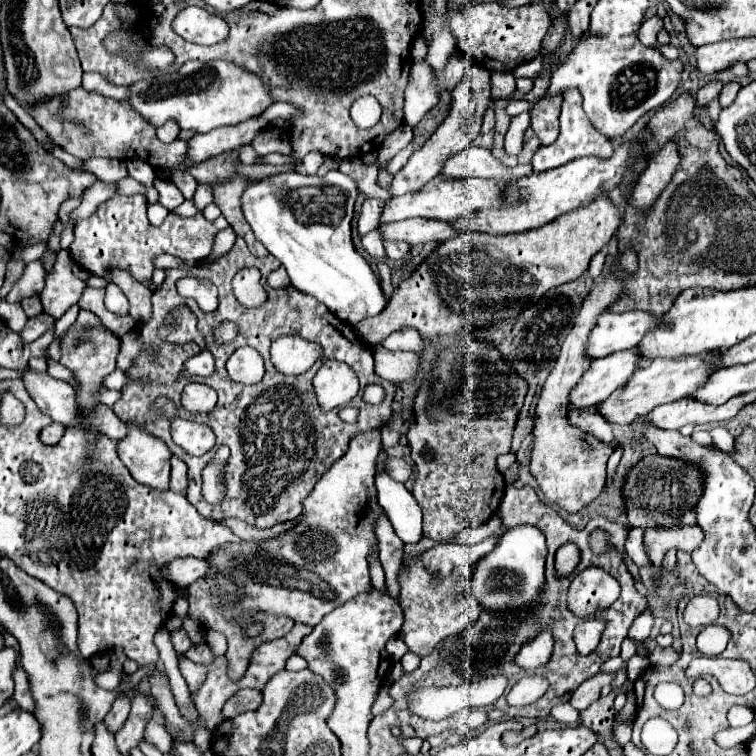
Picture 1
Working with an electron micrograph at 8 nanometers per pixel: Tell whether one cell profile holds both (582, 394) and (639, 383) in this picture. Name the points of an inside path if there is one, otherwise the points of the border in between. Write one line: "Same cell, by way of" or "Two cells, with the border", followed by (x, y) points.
Two cells, with the border (596, 406), (600, 402), (607, 400), (616, 390), (626, 386), (631, 375), (634, 375), (638, 368), (645, 367), (648, 362)

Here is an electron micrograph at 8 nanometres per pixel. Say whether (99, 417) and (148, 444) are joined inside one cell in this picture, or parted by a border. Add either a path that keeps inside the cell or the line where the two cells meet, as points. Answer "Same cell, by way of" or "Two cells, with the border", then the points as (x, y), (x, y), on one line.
Two cells, with the border (117, 441), (120, 441), (122, 438), (126, 437), (127, 426), (125, 421)

